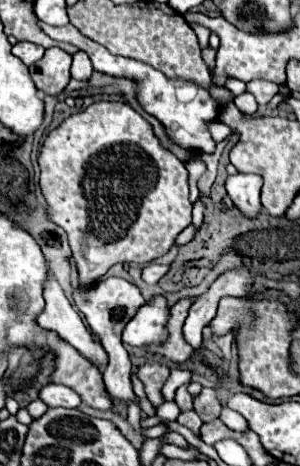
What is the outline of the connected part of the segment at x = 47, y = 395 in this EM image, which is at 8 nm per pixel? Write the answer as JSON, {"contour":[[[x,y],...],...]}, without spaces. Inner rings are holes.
{"contour":[[[46,385],[40,389],[40,395],[38,395],[48,407],[78,407],[82,401],[80,397],[66,385]]]}

